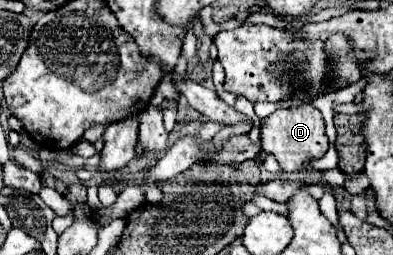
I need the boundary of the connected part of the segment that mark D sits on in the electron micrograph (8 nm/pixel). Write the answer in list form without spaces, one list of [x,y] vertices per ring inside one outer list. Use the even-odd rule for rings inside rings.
[[[305,101],[295,107],[287,107],[287,109],[277,109],[275,113],[263,119],[261,145],[265,153],[275,155],[281,169],[285,171],[299,169],[305,161],[319,159],[327,151],[327,135],[325,135],[325,123],[323,123],[321,111],[315,109],[311,101]]]

